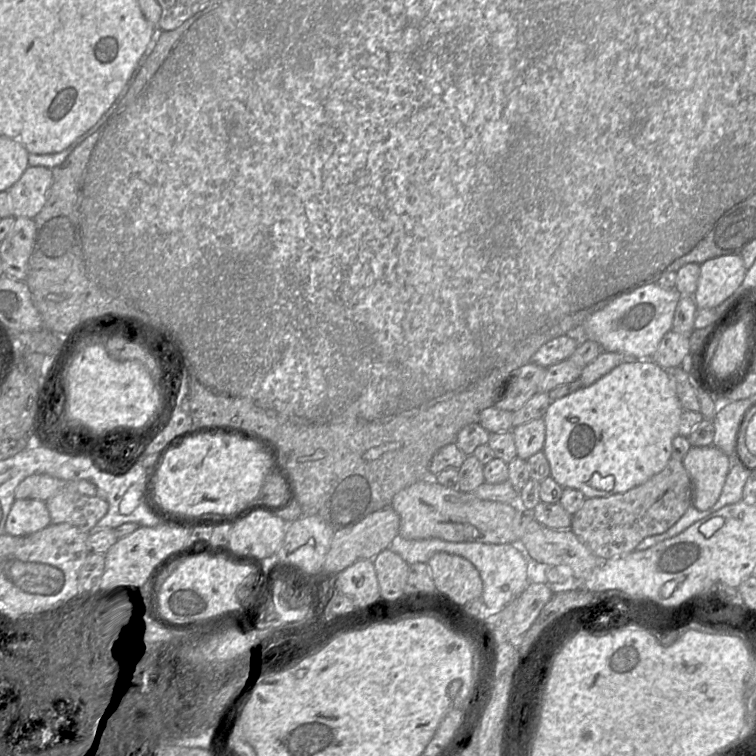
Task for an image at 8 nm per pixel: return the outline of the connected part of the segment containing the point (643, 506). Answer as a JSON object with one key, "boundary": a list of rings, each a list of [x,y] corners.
{"boundary":[[[670,458],[666,467],[645,483],[624,493],[608,497],[586,498],[582,507],[572,515],[570,530],[600,560],[626,556],[646,537],[670,529],[684,515],[693,502],[693,483],[681,460]]]}

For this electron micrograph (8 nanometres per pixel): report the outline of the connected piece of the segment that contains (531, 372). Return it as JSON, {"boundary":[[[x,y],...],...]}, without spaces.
{"boundary":[[[533,362],[516,369],[500,390],[500,397],[494,407],[507,410],[519,410],[532,396],[539,392],[539,384],[544,378],[546,367]]]}

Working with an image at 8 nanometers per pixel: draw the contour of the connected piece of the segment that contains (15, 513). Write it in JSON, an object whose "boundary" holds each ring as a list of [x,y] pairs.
{"boundary":[[[37,499],[15,500],[5,523],[5,533],[22,537],[50,525],[46,503]]]}

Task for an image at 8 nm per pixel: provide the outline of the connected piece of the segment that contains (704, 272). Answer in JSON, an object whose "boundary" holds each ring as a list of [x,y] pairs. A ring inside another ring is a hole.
{"boundary":[[[739,254],[719,256],[701,264],[697,289],[692,296],[697,308],[716,308],[733,296],[746,271]]]}

